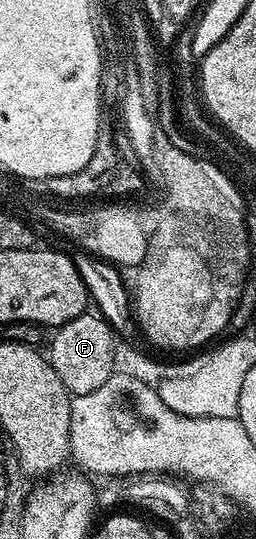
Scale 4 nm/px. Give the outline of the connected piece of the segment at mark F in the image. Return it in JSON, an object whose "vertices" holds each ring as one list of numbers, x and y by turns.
{"vertices":[[82,314,71,322,60,325,49,344,48,363,53,365,55,374,63,382,63,386,73,396,91,394,91,390,99,390,115,375,113,359,118,341,112,326,100,314]]}

